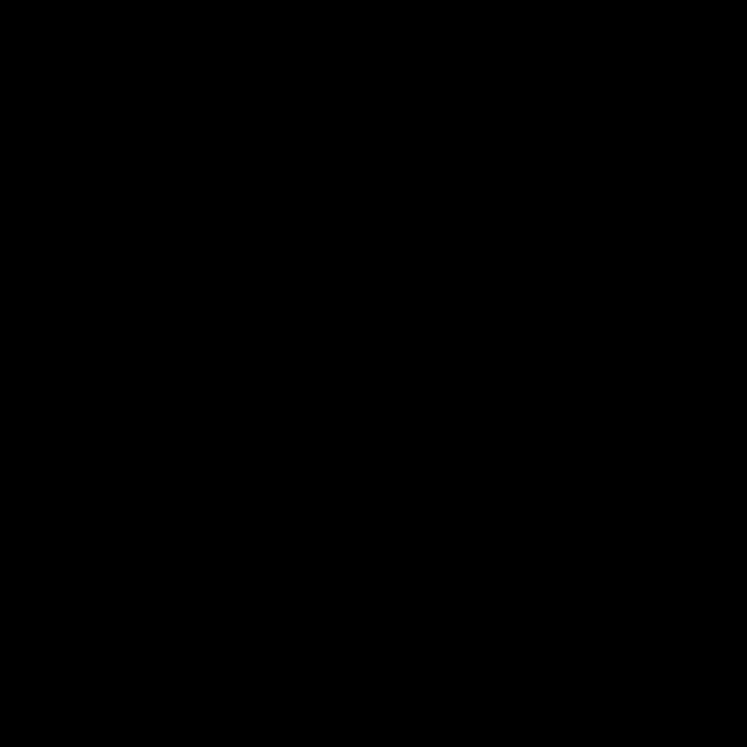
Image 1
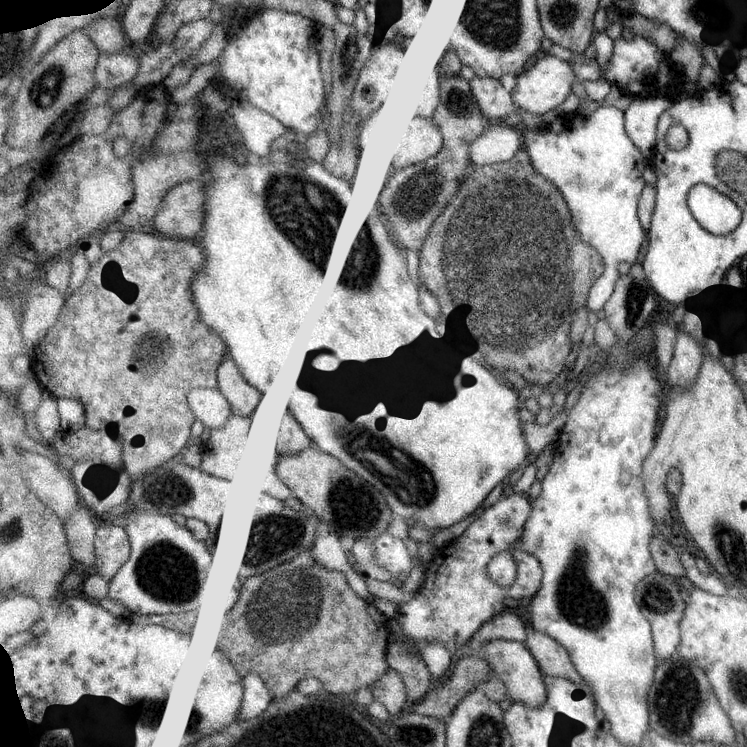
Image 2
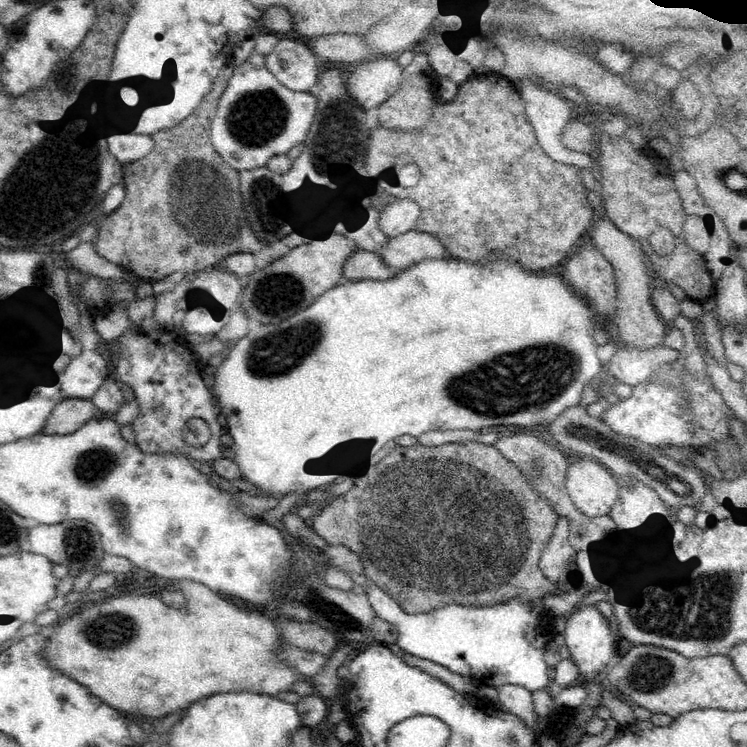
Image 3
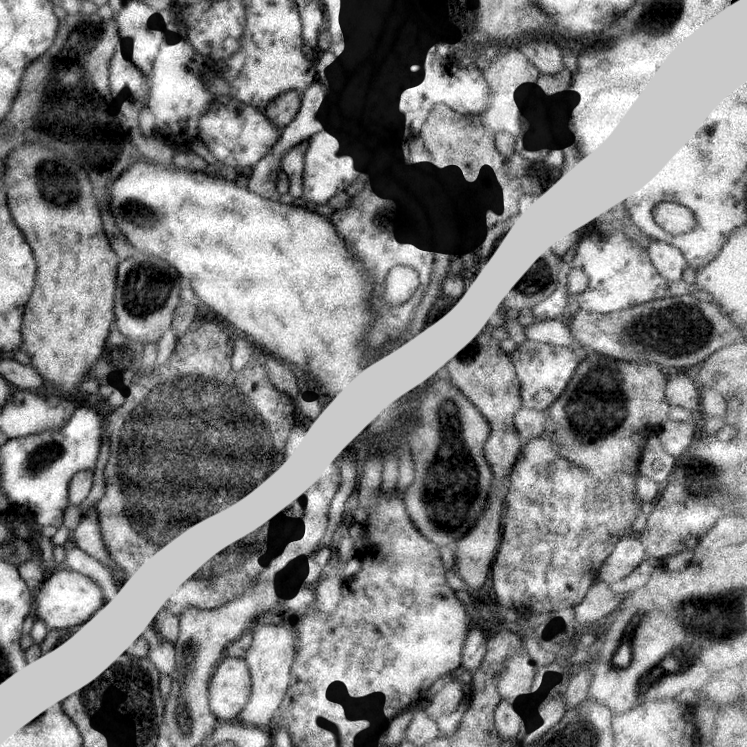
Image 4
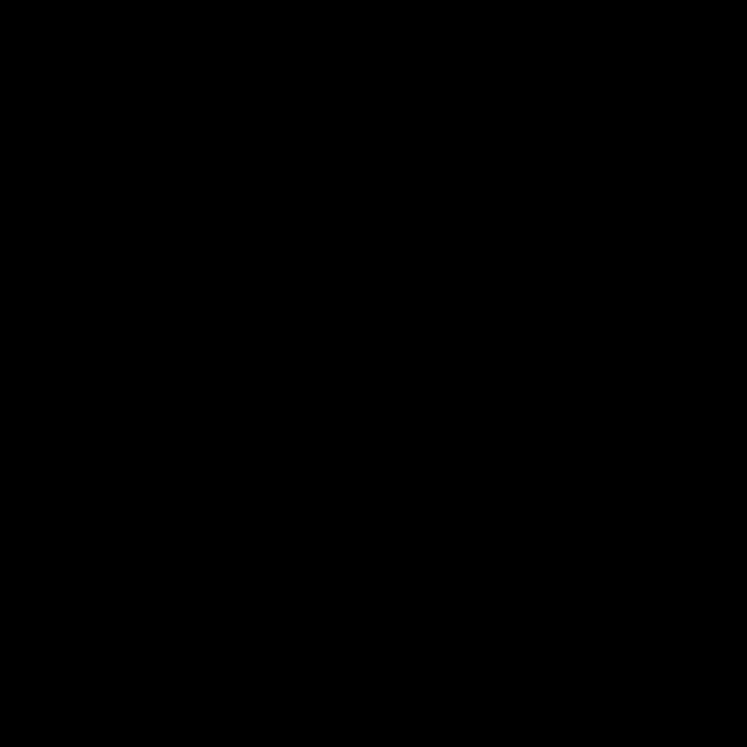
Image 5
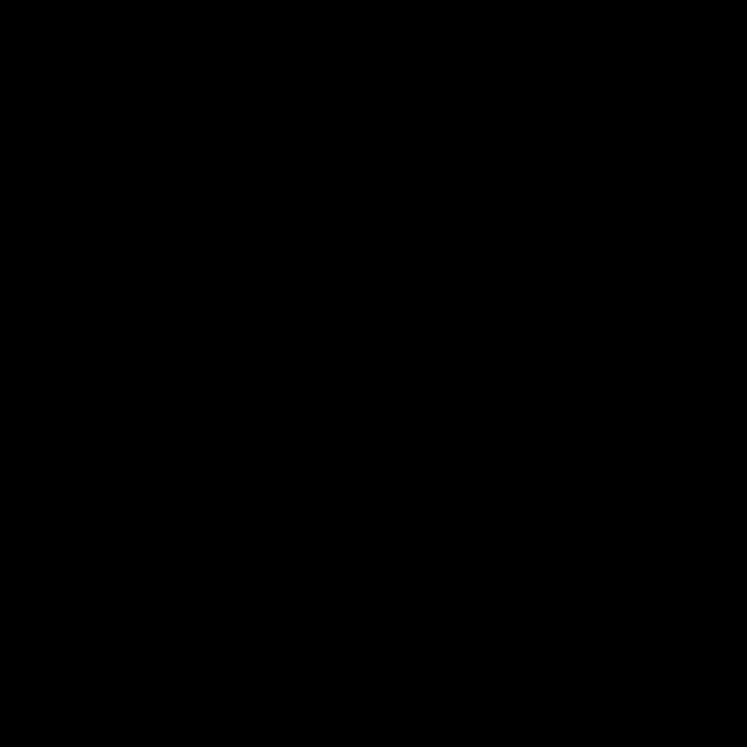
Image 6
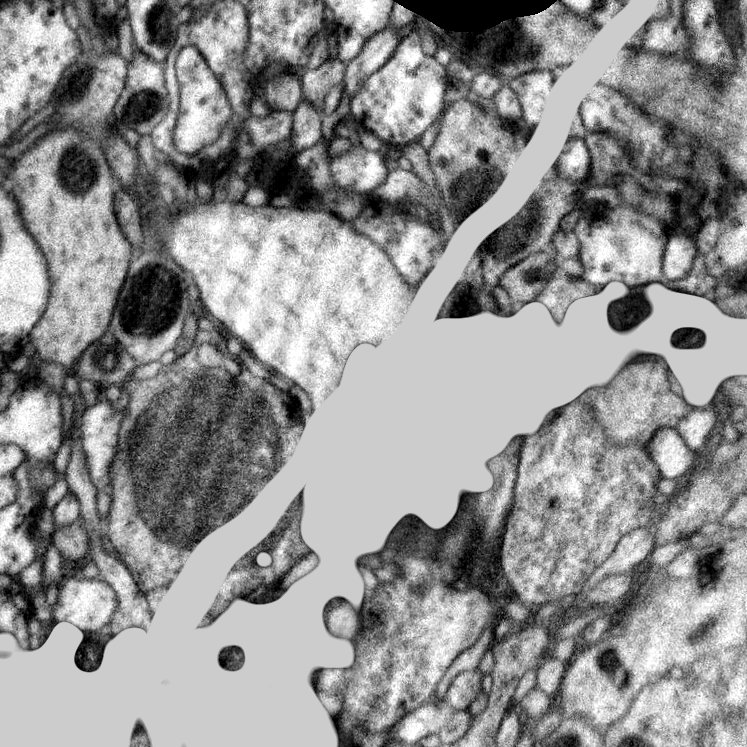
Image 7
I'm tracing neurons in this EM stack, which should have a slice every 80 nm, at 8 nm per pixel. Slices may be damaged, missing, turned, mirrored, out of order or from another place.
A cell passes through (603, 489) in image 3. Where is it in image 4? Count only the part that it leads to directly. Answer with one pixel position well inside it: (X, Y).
(269, 659)

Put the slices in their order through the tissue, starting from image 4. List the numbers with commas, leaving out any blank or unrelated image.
4, 7, 3, 2

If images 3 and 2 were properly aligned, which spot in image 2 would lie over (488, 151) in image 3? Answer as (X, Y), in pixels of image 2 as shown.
(111, 342)

